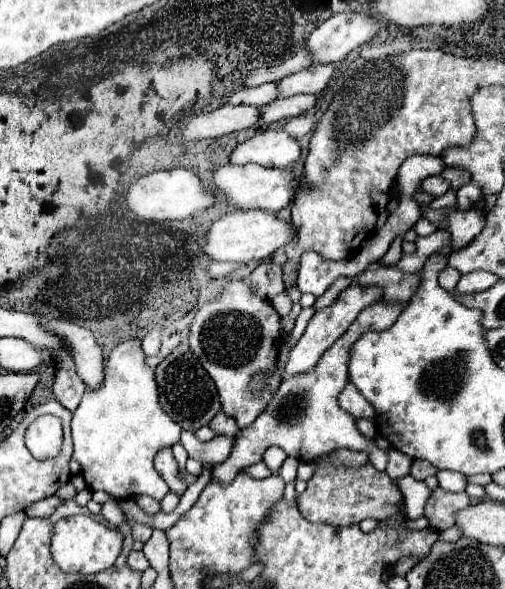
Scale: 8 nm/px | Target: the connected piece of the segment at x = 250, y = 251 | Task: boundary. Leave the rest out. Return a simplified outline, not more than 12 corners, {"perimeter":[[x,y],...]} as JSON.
{"perimeter":[[266,211],[228,213],[202,243],[212,261],[264,261],[292,239]]}

